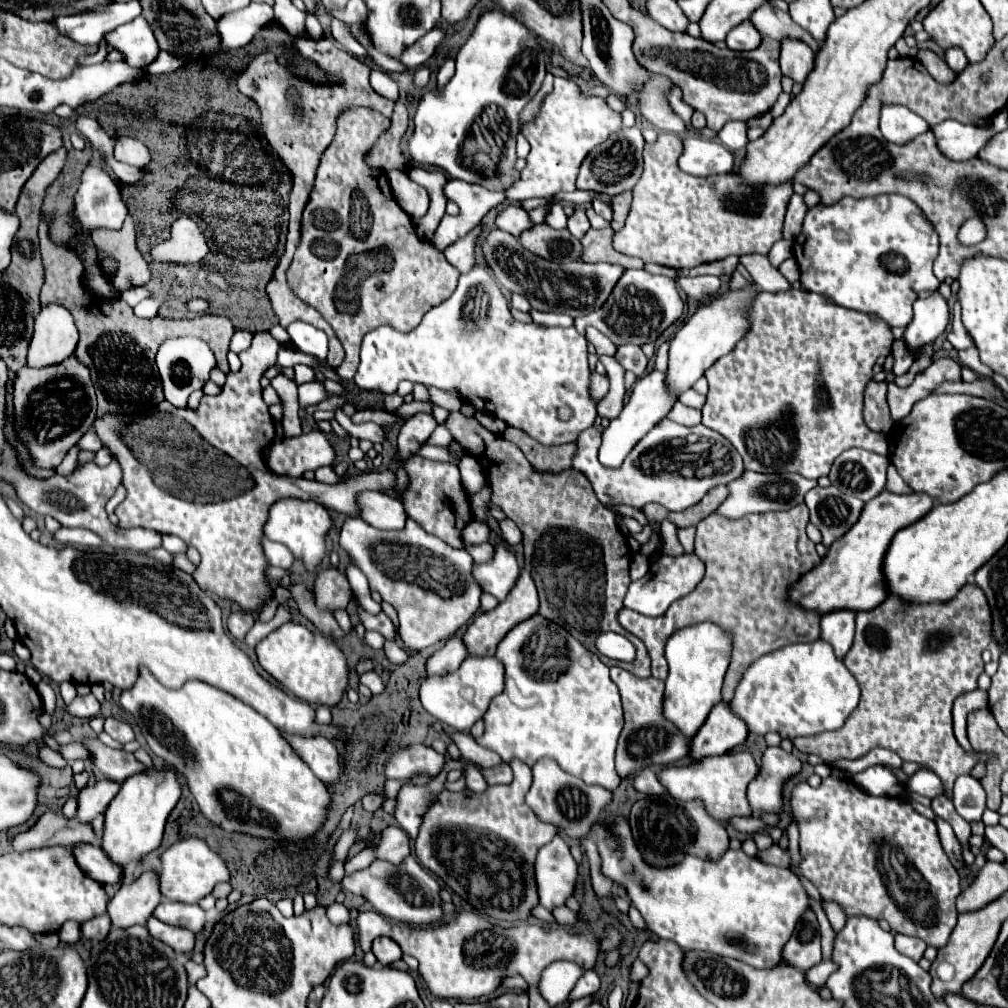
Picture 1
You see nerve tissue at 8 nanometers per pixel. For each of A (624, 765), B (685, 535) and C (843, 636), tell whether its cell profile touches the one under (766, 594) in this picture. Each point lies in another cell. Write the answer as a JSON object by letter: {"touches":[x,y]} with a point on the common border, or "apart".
{"A":{"touches":[657,678]},"B":{"touches":[694,539]},"C":{"touches":[820,626]}}

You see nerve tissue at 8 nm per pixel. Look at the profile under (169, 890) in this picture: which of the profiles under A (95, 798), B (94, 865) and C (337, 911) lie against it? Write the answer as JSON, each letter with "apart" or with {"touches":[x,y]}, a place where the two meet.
{"A":"apart","B":"apart","C":"apart"}

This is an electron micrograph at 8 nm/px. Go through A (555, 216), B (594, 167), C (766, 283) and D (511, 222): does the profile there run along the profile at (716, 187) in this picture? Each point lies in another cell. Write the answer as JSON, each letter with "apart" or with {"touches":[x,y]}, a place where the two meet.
{"A":"apart","B":{"touches":[642,166]},"C":{"touches":[754,253]},"D":"apart"}

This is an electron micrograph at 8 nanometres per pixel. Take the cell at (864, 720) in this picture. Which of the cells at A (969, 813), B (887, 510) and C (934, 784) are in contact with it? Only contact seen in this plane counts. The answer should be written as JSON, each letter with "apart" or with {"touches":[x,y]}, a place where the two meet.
{"A":{"touches":[955,781]},"B":{"touches":[874,606]},"C":{"touches":[939,778]}}

